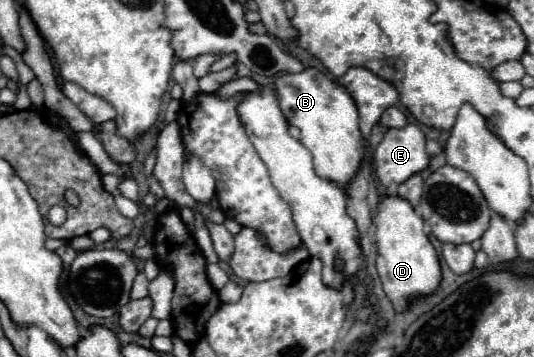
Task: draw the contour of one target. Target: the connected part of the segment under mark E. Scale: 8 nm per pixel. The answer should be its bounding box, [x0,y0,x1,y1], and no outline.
[373,125,429,187]

